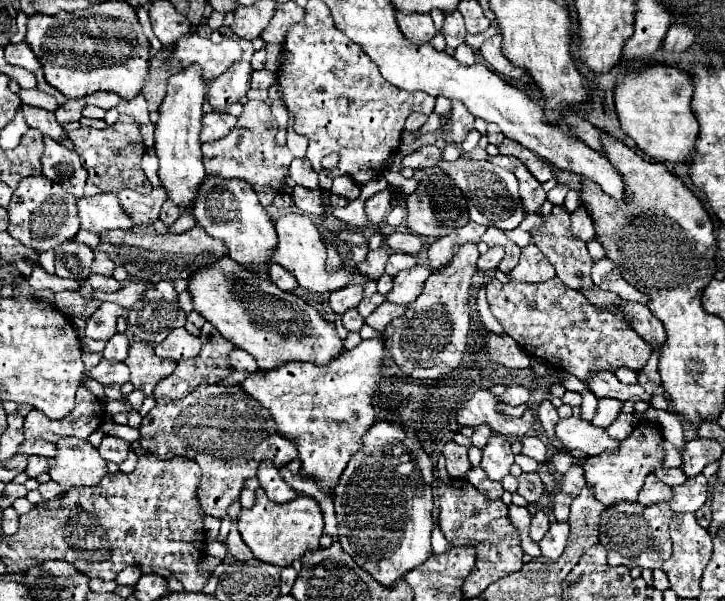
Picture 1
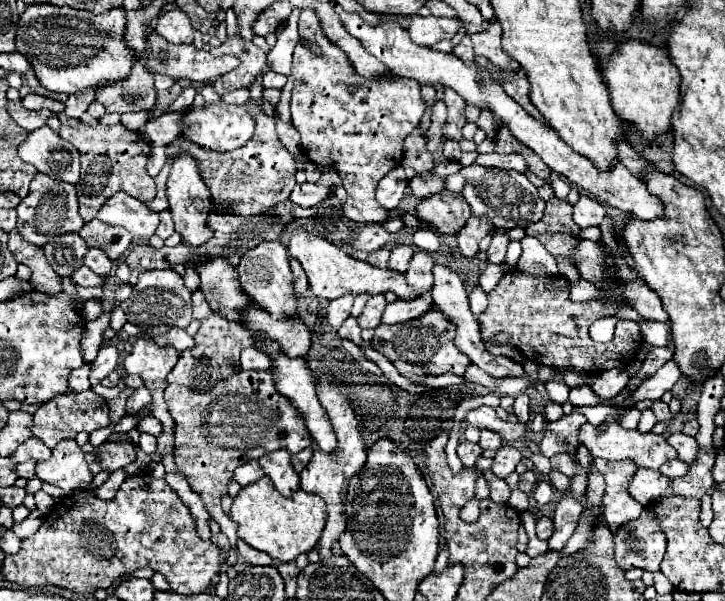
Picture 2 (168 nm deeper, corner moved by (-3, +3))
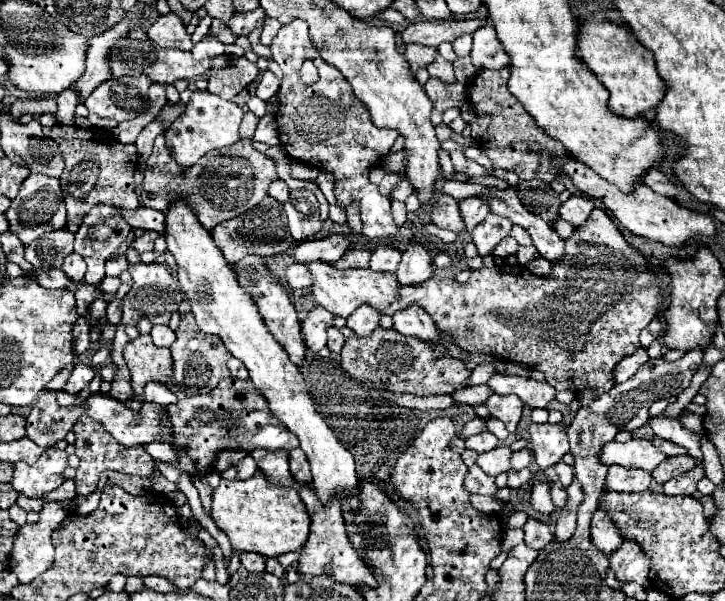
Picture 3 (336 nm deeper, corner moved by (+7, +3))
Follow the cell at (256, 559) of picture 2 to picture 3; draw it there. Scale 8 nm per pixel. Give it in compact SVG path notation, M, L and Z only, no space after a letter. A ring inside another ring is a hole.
M245 552L241 554L241 564L247 572L265 572L265 556Z

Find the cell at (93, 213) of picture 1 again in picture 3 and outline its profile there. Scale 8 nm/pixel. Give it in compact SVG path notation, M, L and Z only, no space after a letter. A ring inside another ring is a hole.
M137 208L127 212L127 222L133 228L141 230L155 230L159 234L165 234L165 214L153 208Z

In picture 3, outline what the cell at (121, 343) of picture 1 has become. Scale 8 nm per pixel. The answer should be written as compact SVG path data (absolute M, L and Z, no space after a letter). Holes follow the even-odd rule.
M77 364L71 372L71 376L65 382L65 392L69 394L79 394L83 388L87 388L87 384L95 378L95 370L87 364Z

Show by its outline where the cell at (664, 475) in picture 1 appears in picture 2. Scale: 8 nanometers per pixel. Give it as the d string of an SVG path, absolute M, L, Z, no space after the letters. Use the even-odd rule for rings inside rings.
M671 460L671 462L665 462L661 468L659 468L659 472L661 474L665 474L667 478L677 478L677 476L683 476L683 474L687 474L687 470L689 470L689 464L685 464L685 462L681 462L681 460Z

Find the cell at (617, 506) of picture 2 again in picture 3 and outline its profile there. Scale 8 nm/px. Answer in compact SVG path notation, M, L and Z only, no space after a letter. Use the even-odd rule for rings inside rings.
M597 510L591 520L591 542L605 554L611 556L617 546L623 544L623 538L617 534L617 528L607 518L607 512Z

